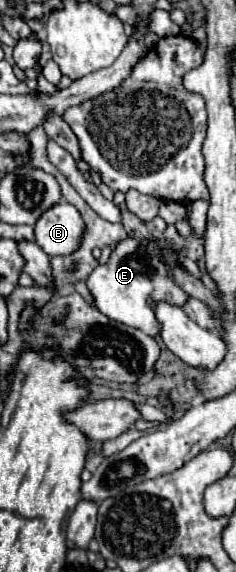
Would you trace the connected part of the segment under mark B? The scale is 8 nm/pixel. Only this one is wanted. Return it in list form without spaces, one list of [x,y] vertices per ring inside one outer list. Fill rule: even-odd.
[[[62,200],[56,206],[48,208],[36,220],[34,242],[48,256],[70,254],[78,248],[82,232],[84,232],[84,222],[80,218],[80,212],[72,204]]]

